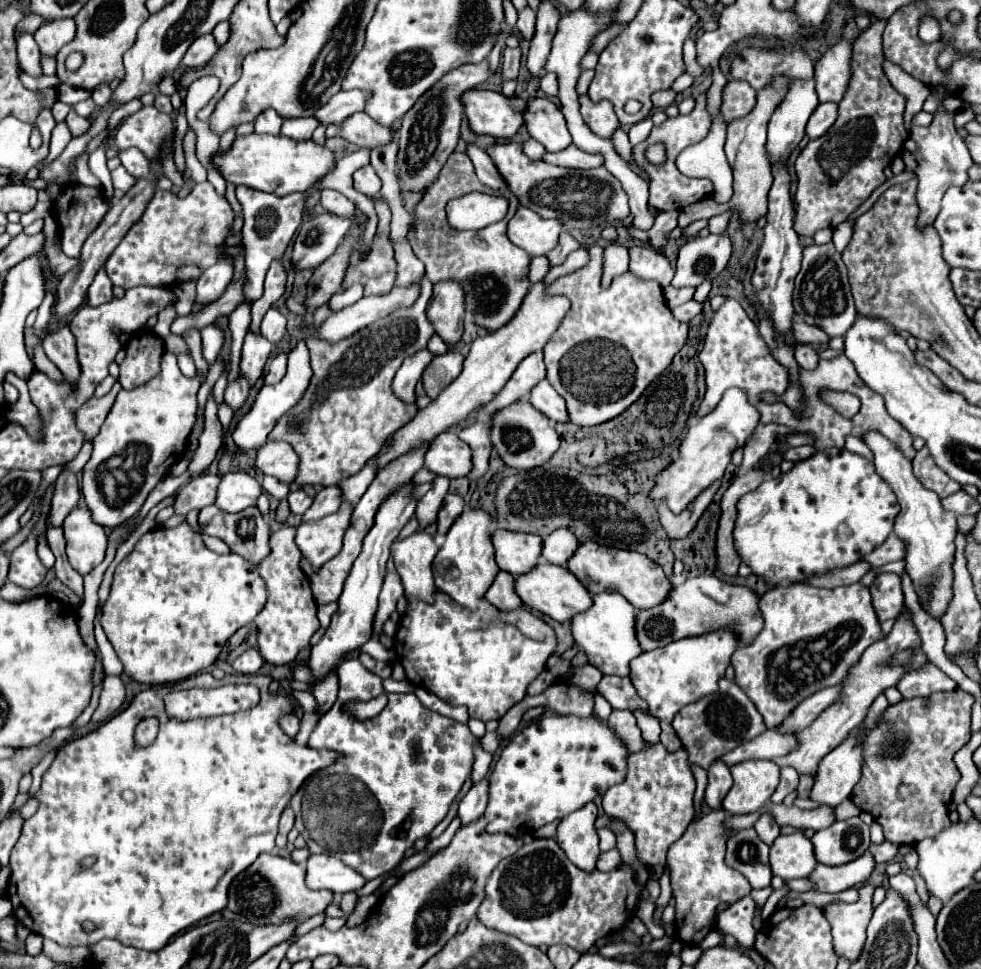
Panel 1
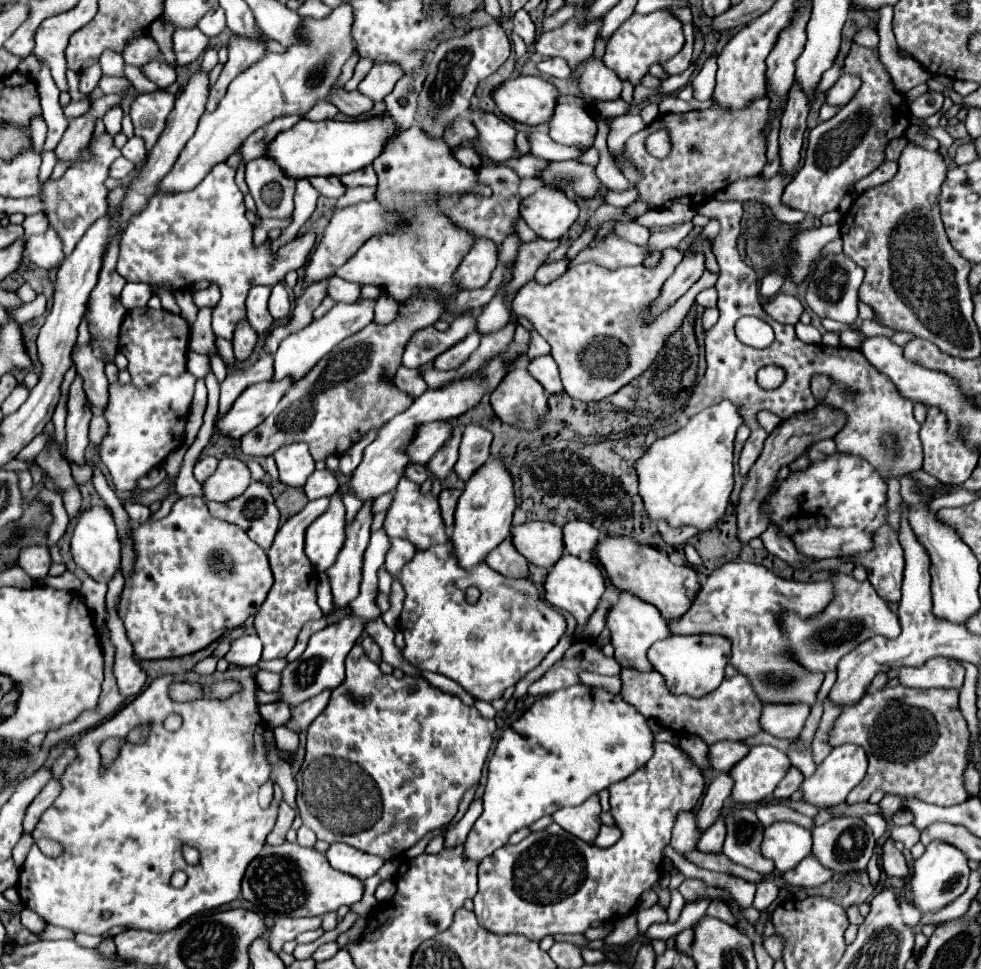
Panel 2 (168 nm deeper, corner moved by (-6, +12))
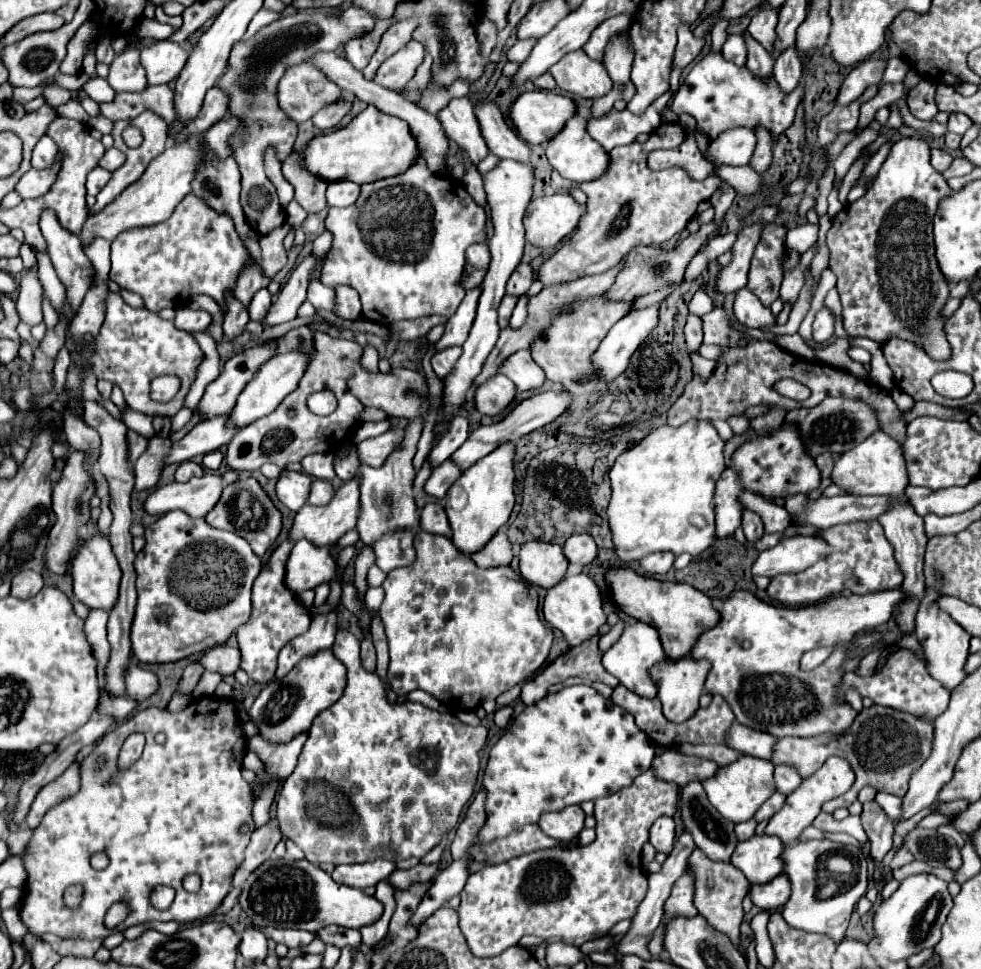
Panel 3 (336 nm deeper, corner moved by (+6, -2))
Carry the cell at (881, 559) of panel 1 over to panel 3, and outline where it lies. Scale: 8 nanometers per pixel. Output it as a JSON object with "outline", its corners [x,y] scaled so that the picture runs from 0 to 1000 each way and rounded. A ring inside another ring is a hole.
{"outline":[[[806,554],[796,558],[794,562],[778,569],[772,579],[768,581],[766,591],[768,593],[780,593],[788,595],[794,591],[810,591],[819,589],[821,585],[827,585],[833,581],[841,569],[843,560],[833,554]]]}

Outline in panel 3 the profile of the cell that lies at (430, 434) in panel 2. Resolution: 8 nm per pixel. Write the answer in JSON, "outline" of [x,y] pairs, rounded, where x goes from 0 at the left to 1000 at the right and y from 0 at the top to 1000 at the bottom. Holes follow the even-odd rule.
{"outline":[[[394,445],[386,451],[378,451],[372,453],[368,457],[362,459],[364,463],[364,472],[368,478],[374,478],[378,482],[388,482],[390,476],[394,474],[394,470],[409,457],[409,447],[407,445]]]}

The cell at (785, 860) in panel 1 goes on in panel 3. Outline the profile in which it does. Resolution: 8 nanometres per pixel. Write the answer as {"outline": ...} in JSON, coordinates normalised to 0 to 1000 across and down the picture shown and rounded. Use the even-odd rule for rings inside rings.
{"outline":[[[768,862],[766,866],[751,870],[743,889],[753,899],[757,899],[764,911],[774,913],[798,901],[798,889],[796,889],[798,876],[800,874],[792,864]]]}

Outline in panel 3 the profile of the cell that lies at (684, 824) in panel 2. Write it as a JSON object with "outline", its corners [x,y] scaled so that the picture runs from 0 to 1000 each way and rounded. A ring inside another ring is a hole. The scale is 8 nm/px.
{"outline":[[[672,843],[666,851],[664,851],[664,864],[662,870],[676,880],[682,880],[686,876],[686,866],[688,866],[688,849],[684,843]]]}

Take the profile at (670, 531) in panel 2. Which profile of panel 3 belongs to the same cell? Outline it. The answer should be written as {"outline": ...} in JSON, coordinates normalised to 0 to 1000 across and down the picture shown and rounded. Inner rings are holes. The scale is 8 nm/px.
{"outline":[[[664,571],[657,577],[653,577],[653,585],[657,593],[676,593],[686,585],[686,571]]]}

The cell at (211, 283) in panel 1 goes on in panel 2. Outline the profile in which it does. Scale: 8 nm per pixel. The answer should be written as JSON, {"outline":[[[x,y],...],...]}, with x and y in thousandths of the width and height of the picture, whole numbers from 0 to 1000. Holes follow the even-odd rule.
{"outline":[[[215,292],[211,298],[205,298],[205,300],[197,300],[197,311],[199,315],[205,319],[205,317],[219,317],[221,311],[223,311],[225,302],[223,302],[223,296],[219,292]]]}

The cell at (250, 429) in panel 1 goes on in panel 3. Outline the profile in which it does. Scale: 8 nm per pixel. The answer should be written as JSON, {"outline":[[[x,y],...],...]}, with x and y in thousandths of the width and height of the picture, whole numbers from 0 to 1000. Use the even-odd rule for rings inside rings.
{"outline":[[[217,430],[209,437],[199,439],[187,453],[176,455],[172,467],[166,472],[166,482],[174,478],[193,476],[201,470],[211,470],[235,455],[235,451],[242,447],[240,443],[229,443],[229,430]]]}

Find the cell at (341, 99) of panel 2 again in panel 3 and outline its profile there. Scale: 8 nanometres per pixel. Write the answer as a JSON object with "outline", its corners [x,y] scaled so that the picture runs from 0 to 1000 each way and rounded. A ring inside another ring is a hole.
{"outline":[[[317,65],[295,69],[284,84],[284,108],[303,127],[317,123],[331,108],[346,104],[350,94],[333,82],[327,73],[321,73]]]}

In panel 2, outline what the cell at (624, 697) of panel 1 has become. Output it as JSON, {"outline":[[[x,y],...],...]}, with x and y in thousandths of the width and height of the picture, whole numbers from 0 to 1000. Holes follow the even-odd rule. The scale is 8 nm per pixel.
{"outline":[[[635,688],[633,690],[633,719],[645,728],[655,740],[672,744],[676,750],[692,756],[706,756],[713,759],[721,769],[727,769],[731,765],[757,765],[772,756],[776,756],[774,748],[774,736],[778,734],[778,723],[770,719],[770,713],[766,711],[766,705],[757,697],[749,697],[739,701],[729,713],[721,715],[719,719],[702,719],[702,717],[686,717],[680,713],[676,699],[670,692],[657,695],[649,690]]]}

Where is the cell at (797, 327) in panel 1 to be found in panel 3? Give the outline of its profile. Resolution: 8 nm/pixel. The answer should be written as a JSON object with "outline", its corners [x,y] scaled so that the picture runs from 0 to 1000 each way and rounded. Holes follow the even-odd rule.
{"outline":[[[757,296],[757,298],[753,298],[749,302],[747,321],[749,321],[749,327],[753,329],[753,333],[757,333],[761,337],[776,340],[780,335],[788,335],[790,333],[790,327],[786,323],[786,319],[778,317],[774,313],[774,309],[770,309],[770,304],[761,296]]]}

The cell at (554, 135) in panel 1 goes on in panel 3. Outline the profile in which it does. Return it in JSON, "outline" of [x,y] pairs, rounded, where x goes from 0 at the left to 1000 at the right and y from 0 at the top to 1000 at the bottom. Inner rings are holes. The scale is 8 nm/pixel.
{"outline":[[[590,119],[582,121],[578,125],[578,129],[574,131],[574,135],[562,143],[562,148],[558,150],[558,164],[564,170],[564,174],[568,174],[572,179],[572,183],[590,189],[598,189],[602,185],[611,185],[611,181],[619,179],[619,172],[623,170],[623,160],[619,156],[615,156],[615,152],[611,152],[611,148],[607,148],[607,143],[602,143],[602,139],[598,139],[596,127],[588,125]]]}

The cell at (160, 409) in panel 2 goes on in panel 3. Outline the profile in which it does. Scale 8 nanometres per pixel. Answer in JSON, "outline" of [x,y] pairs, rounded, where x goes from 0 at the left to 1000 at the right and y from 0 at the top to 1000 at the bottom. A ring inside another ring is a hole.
{"outline":[[[131,445],[131,474],[134,474],[134,478],[138,478],[148,463],[150,463],[150,453]]]}

